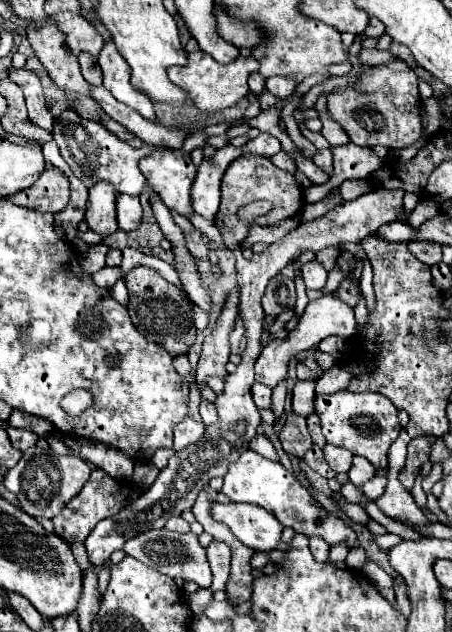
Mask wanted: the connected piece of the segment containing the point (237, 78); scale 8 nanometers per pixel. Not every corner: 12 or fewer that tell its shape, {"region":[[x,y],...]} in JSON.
{"region":[[197,50],[169,68],[195,108],[219,112],[243,100],[253,56],[219,64]]}

